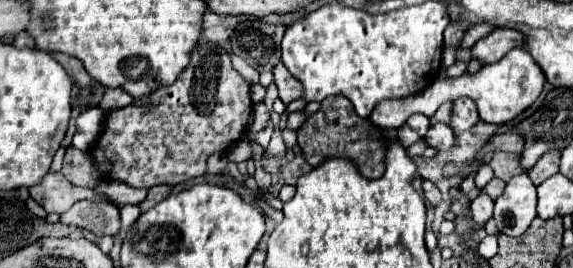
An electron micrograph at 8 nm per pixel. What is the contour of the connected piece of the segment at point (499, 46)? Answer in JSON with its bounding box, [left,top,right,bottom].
[471,27,523,65]

